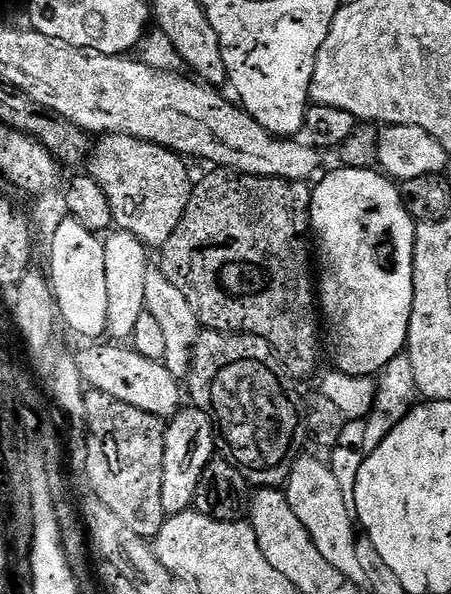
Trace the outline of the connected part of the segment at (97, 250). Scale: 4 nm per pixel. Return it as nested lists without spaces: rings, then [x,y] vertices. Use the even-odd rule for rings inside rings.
[[[66,217],[55,232],[51,255],[47,260],[48,282],[57,300],[60,318],[77,335],[86,335],[87,340],[97,341],[106,334],[105,319],[105,266],[103,243],[94,232],[88,231],[72,217]],[[98,239],[98,240],[97,240]]]

